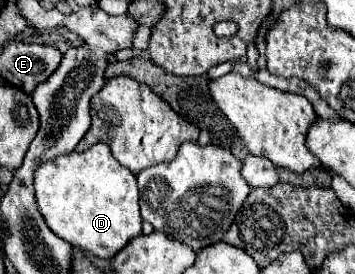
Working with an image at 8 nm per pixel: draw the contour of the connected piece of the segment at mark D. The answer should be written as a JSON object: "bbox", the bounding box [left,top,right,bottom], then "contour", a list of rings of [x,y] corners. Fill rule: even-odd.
{"bbox":[34,144,142,258],"contour":[[[94,144],[84,152],[70,152],[42,164],[34,174],[38,208],[50,230],[98,258],[112,258],[132,238],[142,234],[136,176],[120,166],[106,144]]]}

